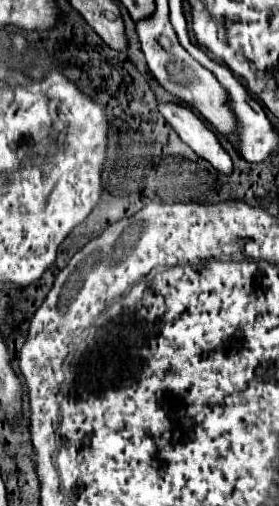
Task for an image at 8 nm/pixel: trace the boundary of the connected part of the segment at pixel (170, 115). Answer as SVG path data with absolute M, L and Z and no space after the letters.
M158 99L158 111L194 153L210 161L222 173L232 171L232 159L220 145L216 133L210 131L204 119L200 119L190 107Z

